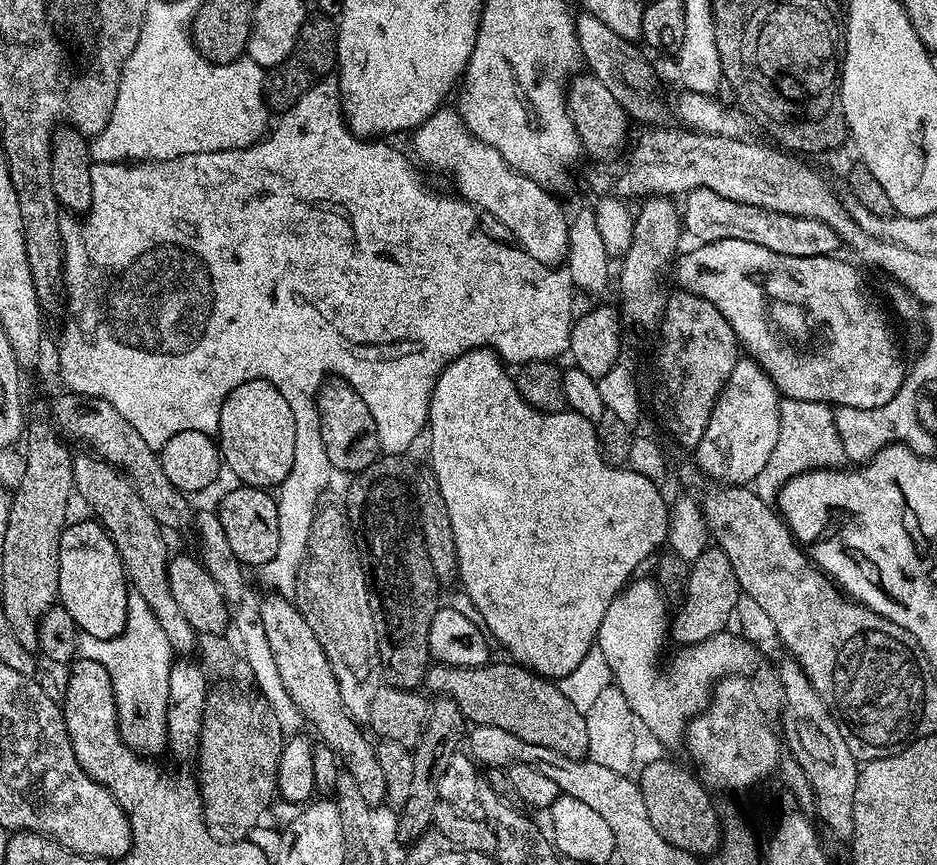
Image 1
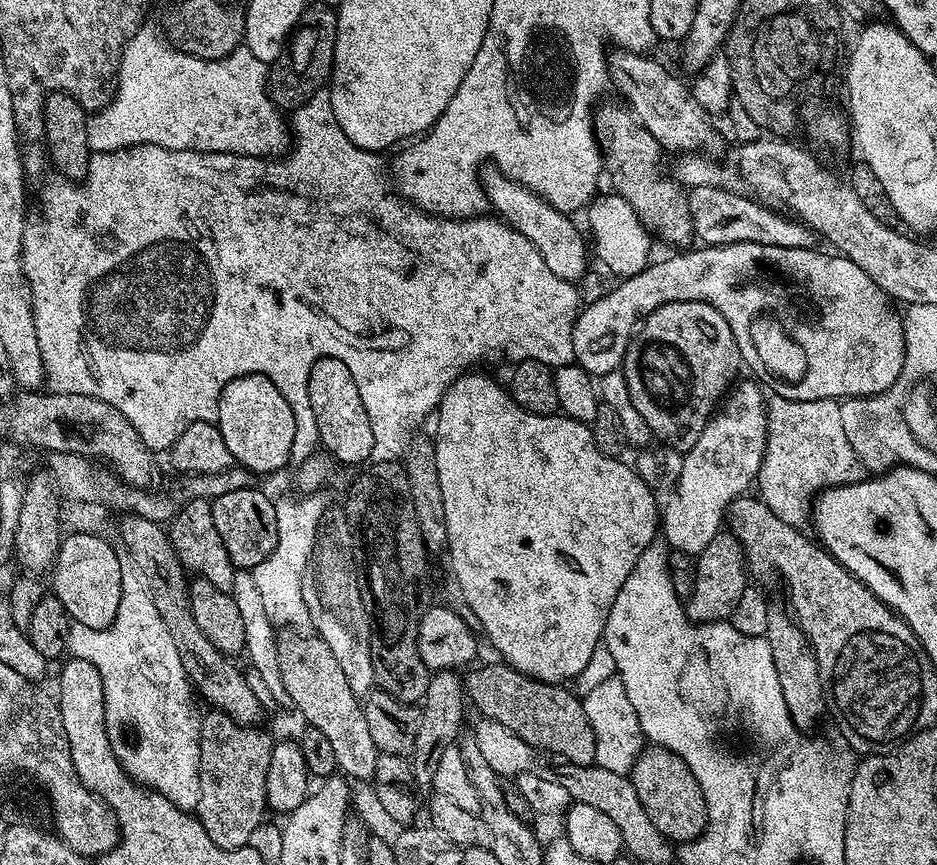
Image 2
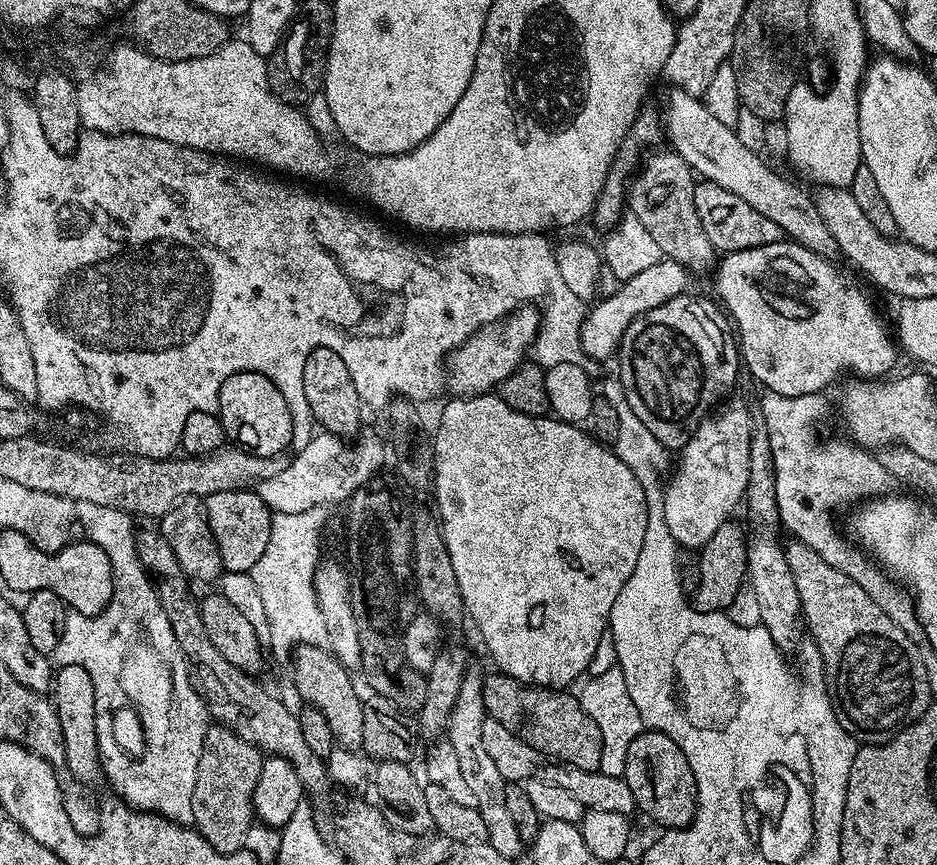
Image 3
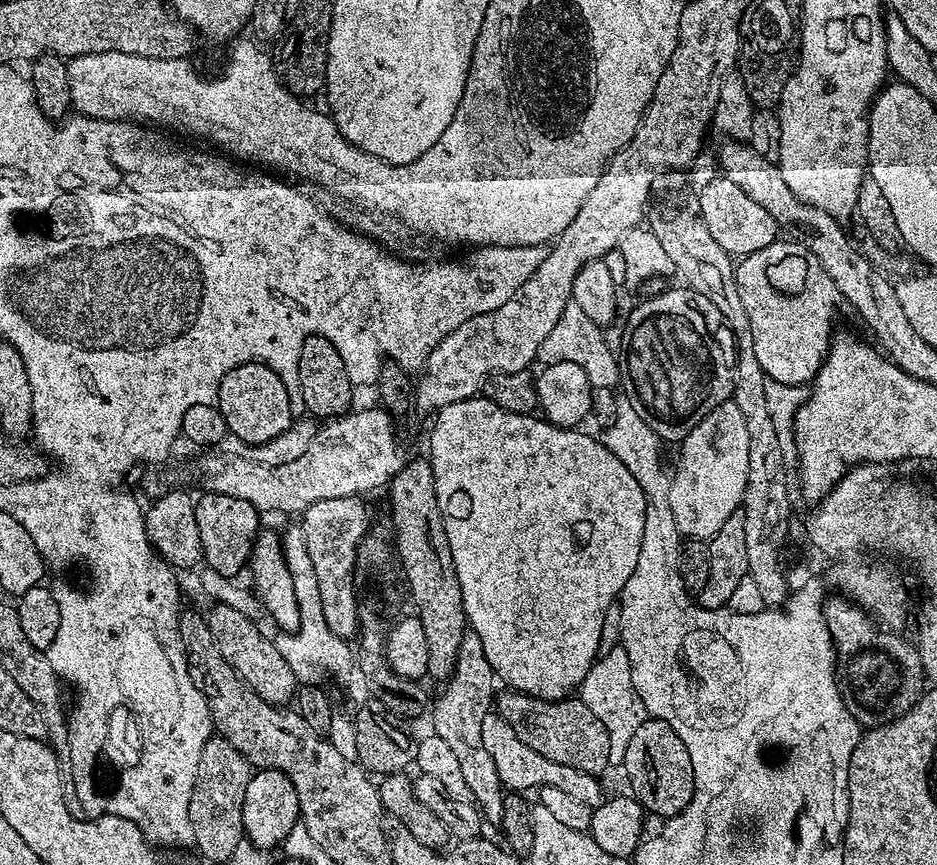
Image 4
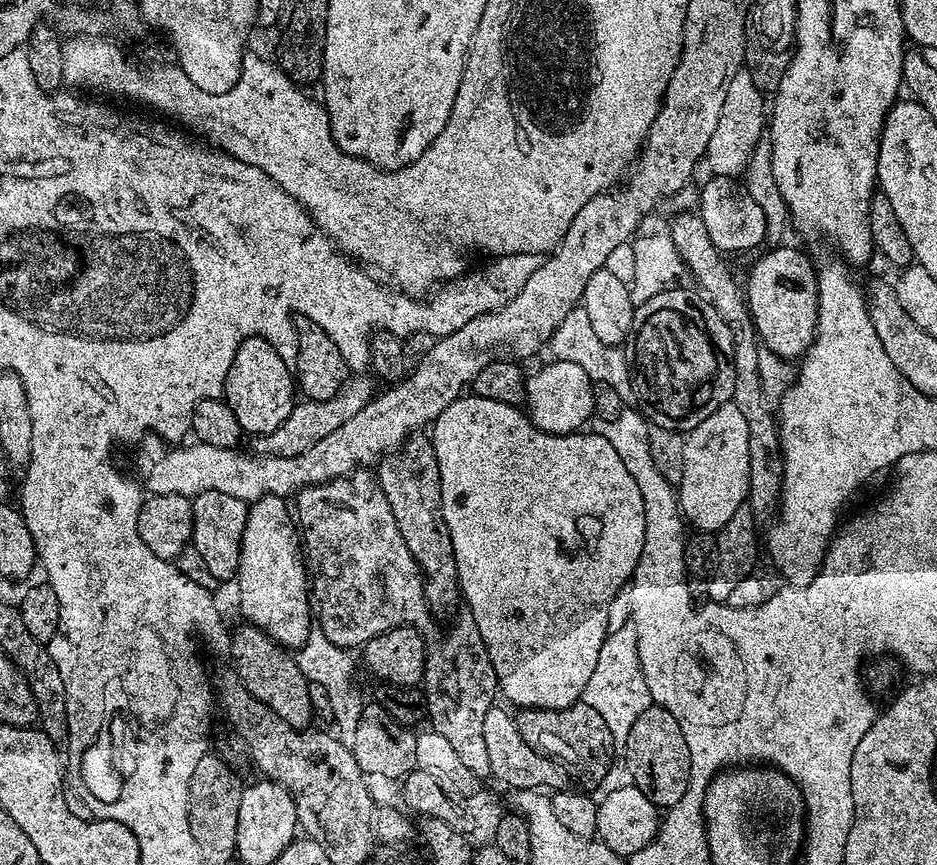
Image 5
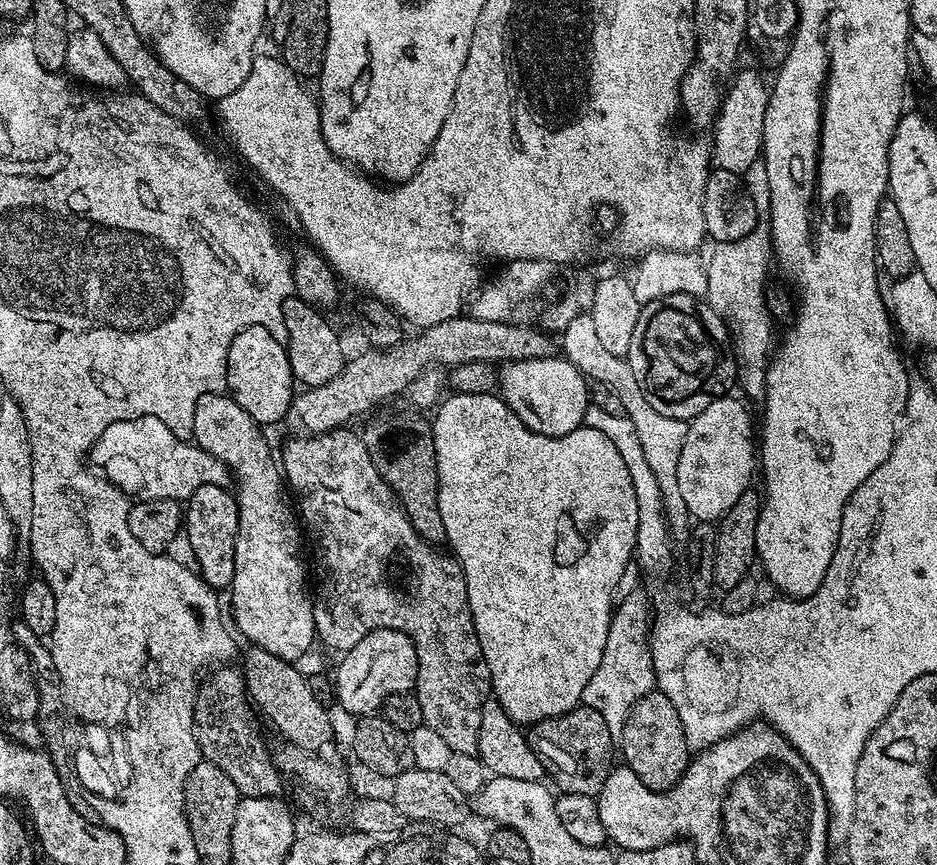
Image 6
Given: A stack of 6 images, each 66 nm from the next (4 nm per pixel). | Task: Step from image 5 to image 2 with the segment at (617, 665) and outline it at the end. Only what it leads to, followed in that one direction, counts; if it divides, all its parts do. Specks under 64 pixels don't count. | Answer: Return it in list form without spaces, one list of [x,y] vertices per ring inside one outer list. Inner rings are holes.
[[[598,647],[594,654],[590,654],[590,662],[586,662],[586,670],[576,676],[574,688],[577,693],[583,694],[586,718],[590,718],[590,726],[594,730],[596,765],[602,770],[614,770],[614,774],[628,776],[636,757],[646,747],[646,737],[626,694],[626,686],[622,686],[616,675],[616,663],[608,648]]]

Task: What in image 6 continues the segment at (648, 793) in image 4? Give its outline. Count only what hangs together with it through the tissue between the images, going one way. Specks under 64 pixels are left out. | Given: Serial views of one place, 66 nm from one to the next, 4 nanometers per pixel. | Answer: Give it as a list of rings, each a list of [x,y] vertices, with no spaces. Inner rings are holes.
[[[653,690],[634,702],[618,742],[618,752],[624,755],[626,767],[634,770],[650,790],[668,792],[682,779],[690,763],[690,749],[682,730],[682,718],[678,718],[678,710],[674,710],[674,702],[666,694]]]

